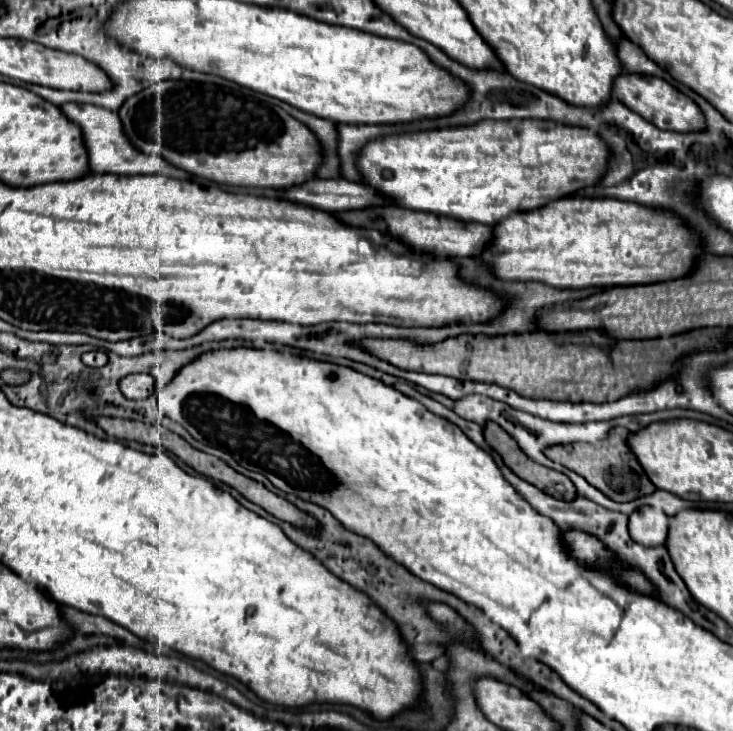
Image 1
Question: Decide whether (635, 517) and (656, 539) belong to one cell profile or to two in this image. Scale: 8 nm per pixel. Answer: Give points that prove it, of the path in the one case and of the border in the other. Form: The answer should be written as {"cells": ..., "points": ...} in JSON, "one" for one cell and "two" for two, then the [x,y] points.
{"cells":"one","points":[[648,535]]}

